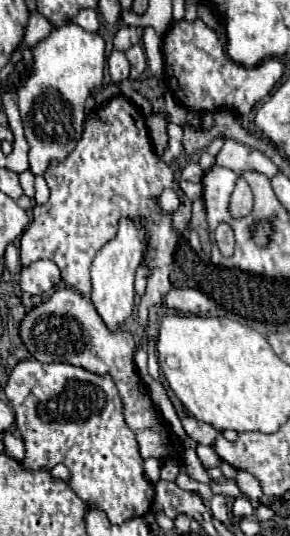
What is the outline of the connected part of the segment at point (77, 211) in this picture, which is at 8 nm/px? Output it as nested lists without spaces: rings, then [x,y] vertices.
[[[113,96],[103,108],[97,112],[91,112],[87,116],[87,126],[85,132],[73,150],[73,154],[63,160],[63,162],[53,162],[49,170],[45,172],[45,180],[51,190],[51,198],[43,206],[33,208],[33,224],[25,230],[21,238],[21,266],[29,266],[41,258],[53,260],[61,276],[67,284],[71,284],[81,296],[89,298],[91,290],[91,278],[89,278],[89,268],[103,244],[107,244],[111,238],[117,234],[117,226],[121,218],[129,218],[137,222],[137,226],[143,226],[147,230],[147,244],[143,250],[143,264],[151,270],[147,278],[147,294],[149,294],[149,304],[141,304],[141,316],[145,316],[147,308],[151,304],[159,304],[161,298],[169,292],[171,282],[169,282],[169,272],[173,270],[173,256],[175,248],[179,244],[181,232],[173,228],[171,224],[171,214],[165,214],[159,208],[159,196],[165,188],[173,186],[173,170],[157,162],[157,154],[153,152],[153,146],[141,146],[141,120],[137,112],[129,112],[127,108],[133,108],[133,104],[125,96]]]

